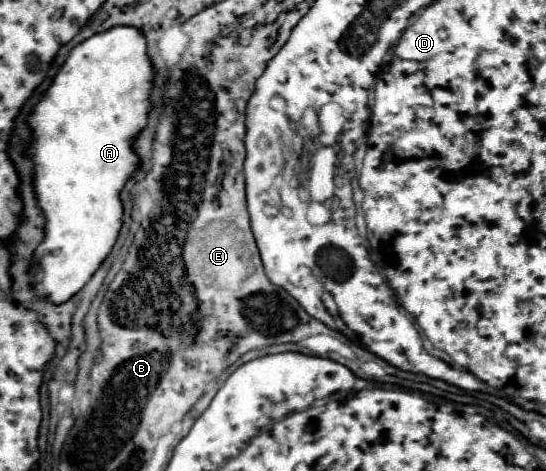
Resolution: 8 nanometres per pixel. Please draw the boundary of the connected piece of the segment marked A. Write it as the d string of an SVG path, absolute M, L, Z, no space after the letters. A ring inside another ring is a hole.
M111 27L109 31L85 39L69 53L45 97L29 115L35 137L29 147L29 157L35 161L35 193L47 219L45 239L33 255L31 281L37 295L51 303L71 299L101 267L117 243L123 227L121 189L141 165L133 145L137 135L147 127L153 109L153 83L155 71L151 57L147 55L145 35L137 31L137 27Z

